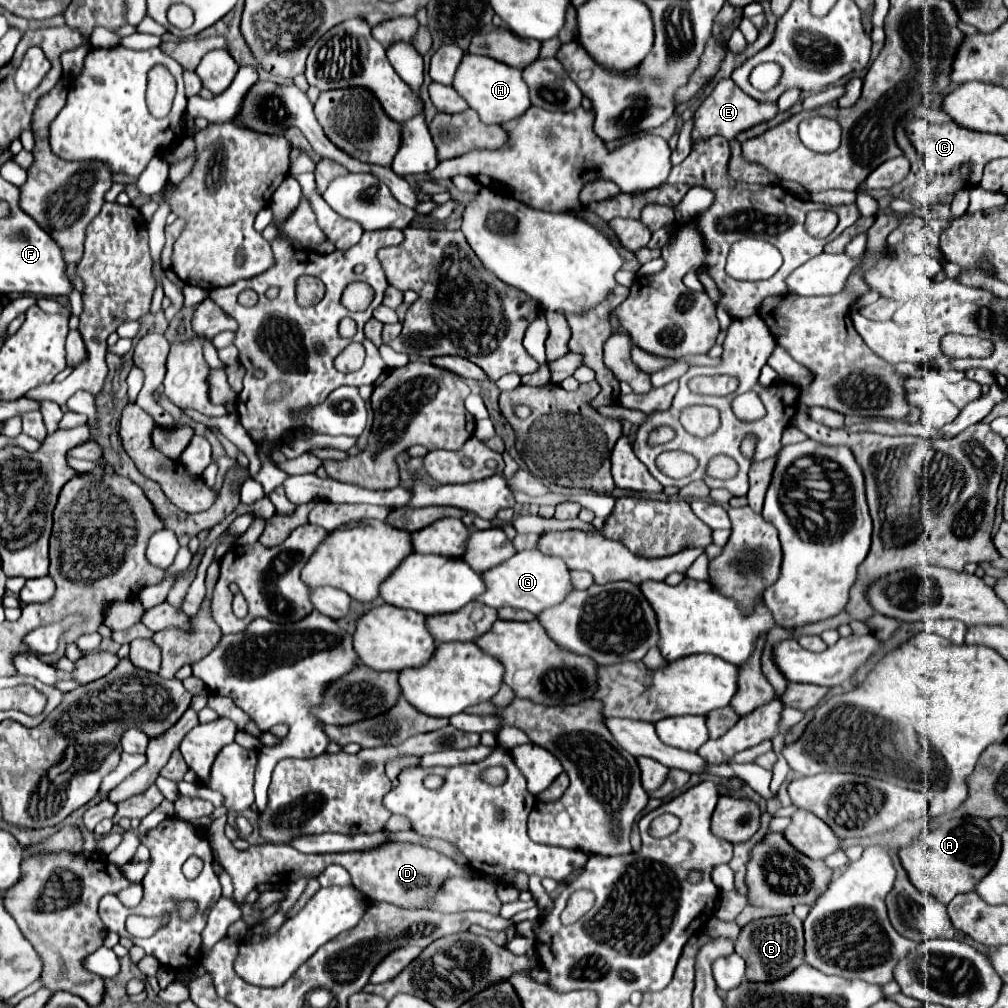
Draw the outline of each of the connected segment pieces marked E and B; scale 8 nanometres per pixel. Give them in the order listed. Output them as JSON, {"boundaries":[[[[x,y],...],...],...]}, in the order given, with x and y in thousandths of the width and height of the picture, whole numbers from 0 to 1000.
{"boundaries":[[[[716,78],[714,82],[710,82],[706,92],[690,108],[687,138],[690,140],[690,138],[700,138],[700,136],[706,136],[706,134],[716,134],[716,136],[728,138],[734,130],[738,130],[746,124],[752,124],[756,120],[762,120],[770,112],[772,112],[772,104],[768,100],[766,102],[750,100],[750,98],[738,94],[738,90],[732,88],[732,84],[726,78]]],[[[788,906],[744,914],[742,918],[736,920],[736,924],[730,932],[730,945],[736,947],[740,953],[742,973],[774,971],[798,955],[796,914]]]]}

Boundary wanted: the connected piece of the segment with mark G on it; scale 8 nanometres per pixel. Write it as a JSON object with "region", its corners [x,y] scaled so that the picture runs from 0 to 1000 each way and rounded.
{"region":[[[532,545],[516,547],[508,551],[504,557],[492,561],[492,564],[484,564],[478,570],[480,570],[482,588],[476,590],[476,598],[490,604],[504,600],[510,604],[522,604],[532,610],[548,600],[558,598],[560,592],[567,586],[565,566],[562,564],[560,557],[554,557],[552,553],[542,553]]]}

